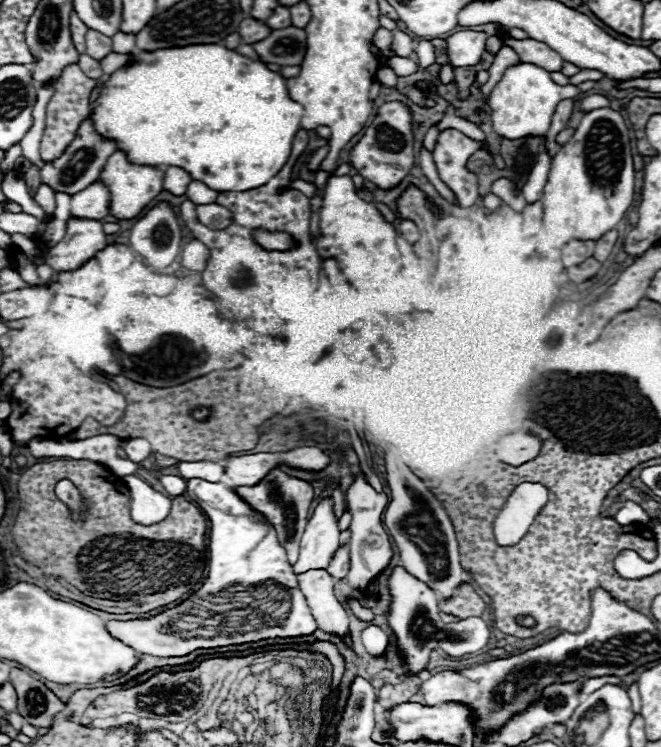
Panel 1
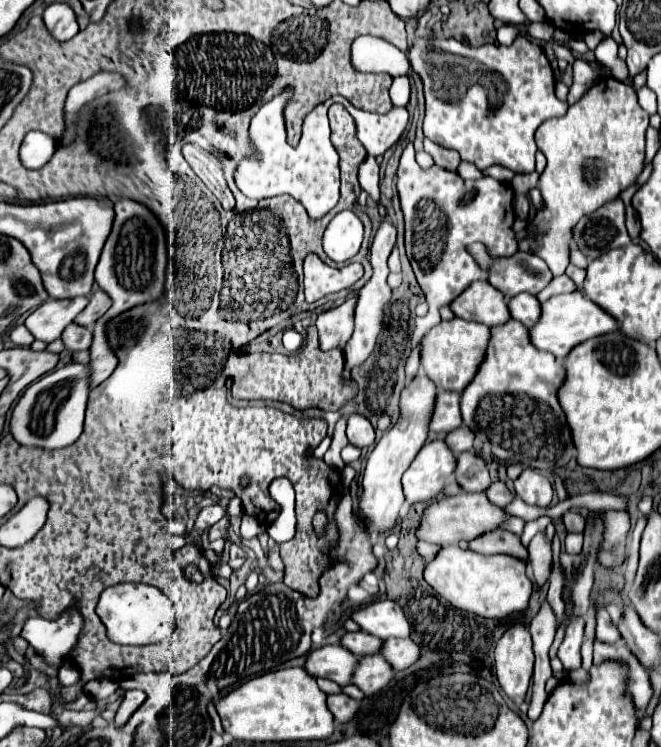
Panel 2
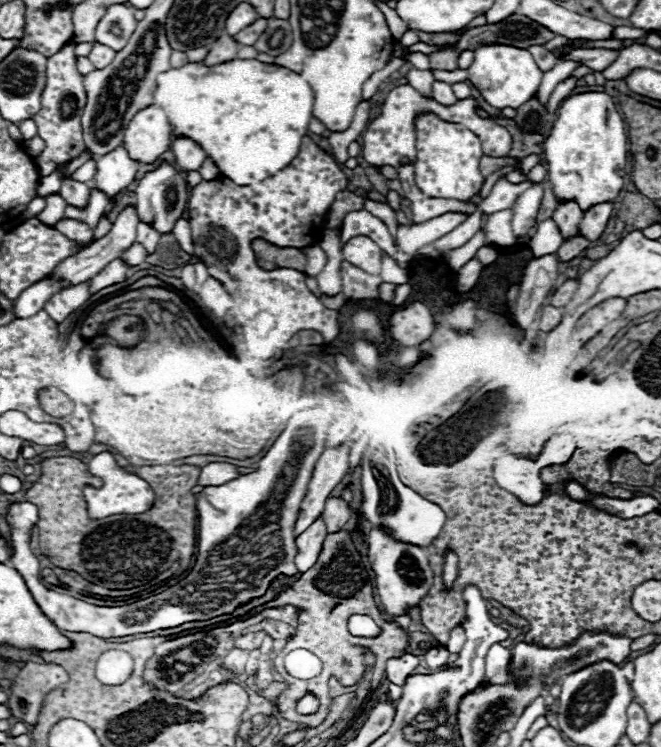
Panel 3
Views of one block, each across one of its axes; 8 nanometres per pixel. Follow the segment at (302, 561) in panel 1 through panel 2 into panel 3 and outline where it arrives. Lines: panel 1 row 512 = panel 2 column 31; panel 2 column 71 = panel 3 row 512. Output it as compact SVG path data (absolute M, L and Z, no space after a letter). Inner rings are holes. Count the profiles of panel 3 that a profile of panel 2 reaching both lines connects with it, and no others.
M342 444L338 448L326 448L318 458L312 480L308 484L308 492L298 512L294 536L304 532L310 524L314 524L314 520L322 516L324 504L330 498L330 492L342 482L342 478L348 472L348 452L350 452L350 446Z

